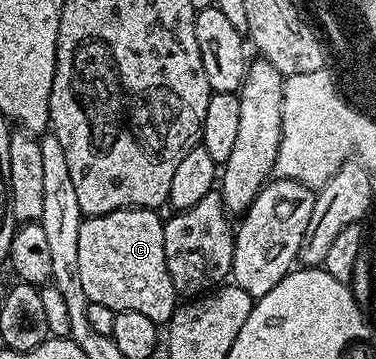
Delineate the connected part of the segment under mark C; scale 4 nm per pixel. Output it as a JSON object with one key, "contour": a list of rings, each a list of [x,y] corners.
{"contour":[[[121,208],[103,216],[88,216],[80,226],[80,282],[91,304],[108,306],[108,310],[123,312],[136,310],[152,318],[156,325],[165,325],[180,303],[172,286],[168,266],[164,262],[164,220],[153,208]]]}

